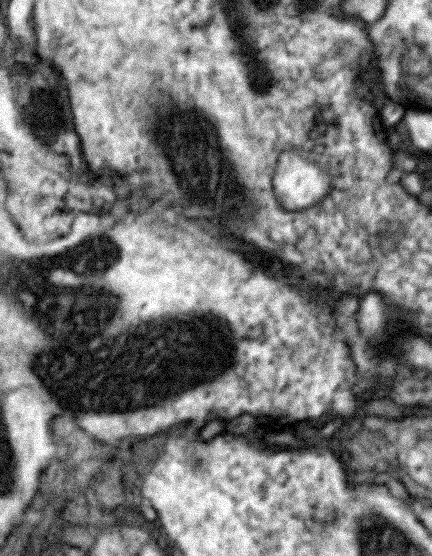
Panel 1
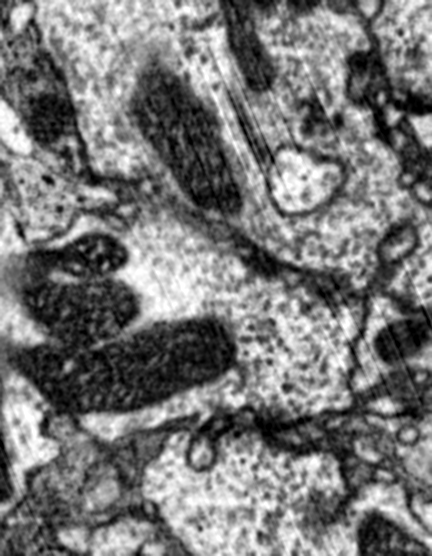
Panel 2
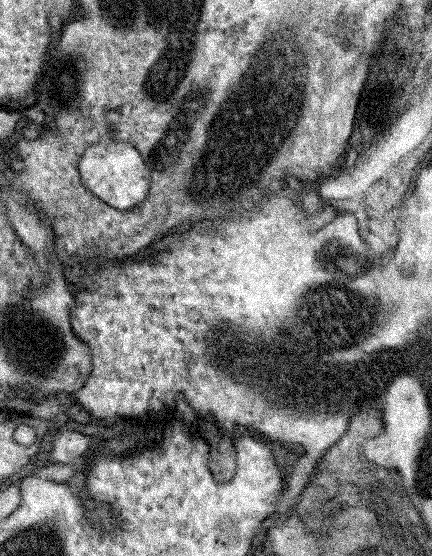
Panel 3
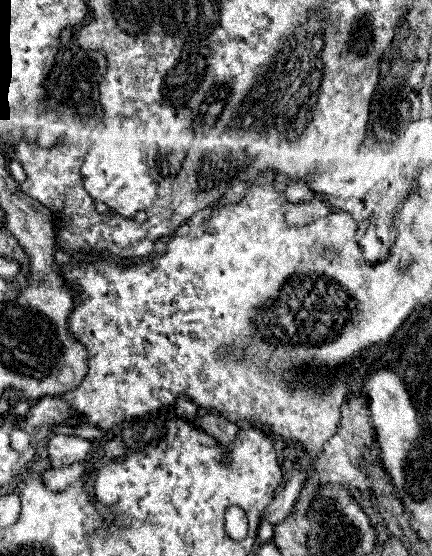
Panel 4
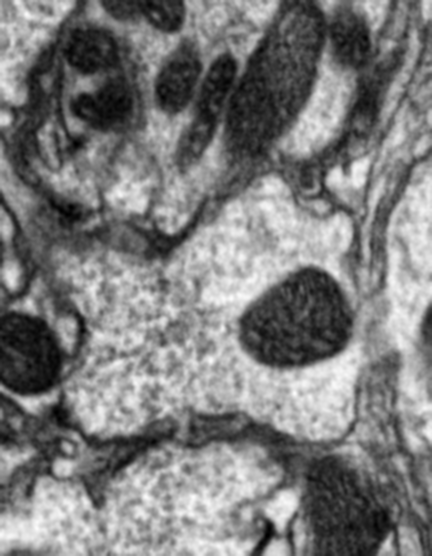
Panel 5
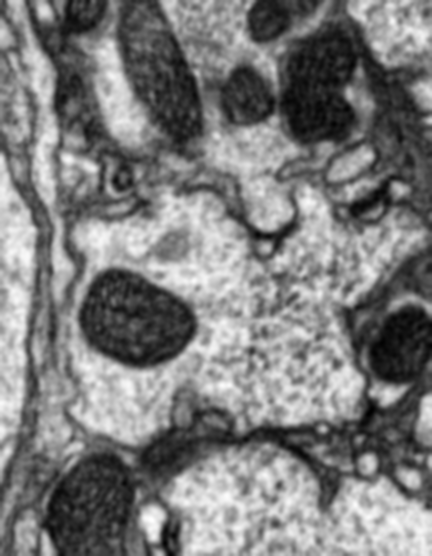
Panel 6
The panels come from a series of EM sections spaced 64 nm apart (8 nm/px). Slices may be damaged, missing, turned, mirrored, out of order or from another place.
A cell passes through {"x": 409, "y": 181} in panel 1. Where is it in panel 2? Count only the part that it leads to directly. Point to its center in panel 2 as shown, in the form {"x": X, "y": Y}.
{"x": 420, "y": 189}

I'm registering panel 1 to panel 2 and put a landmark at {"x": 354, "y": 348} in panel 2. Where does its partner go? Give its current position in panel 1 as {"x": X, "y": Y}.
{"x": 351, "y": 348}

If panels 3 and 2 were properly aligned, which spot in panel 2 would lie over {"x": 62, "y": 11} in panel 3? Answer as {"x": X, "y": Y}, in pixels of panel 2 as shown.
{"x": 363, "y": 3}

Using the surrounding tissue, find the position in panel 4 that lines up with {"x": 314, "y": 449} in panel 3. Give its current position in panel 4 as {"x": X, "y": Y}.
{"x": 310, "y": 445}

